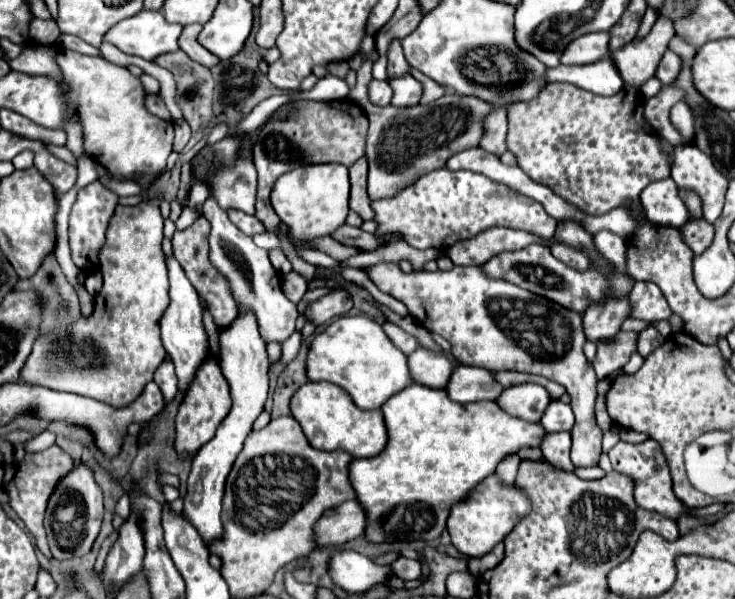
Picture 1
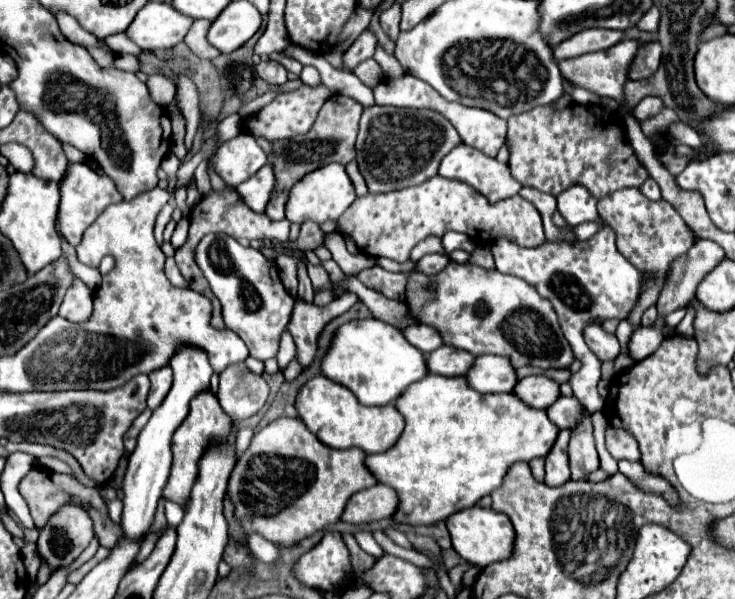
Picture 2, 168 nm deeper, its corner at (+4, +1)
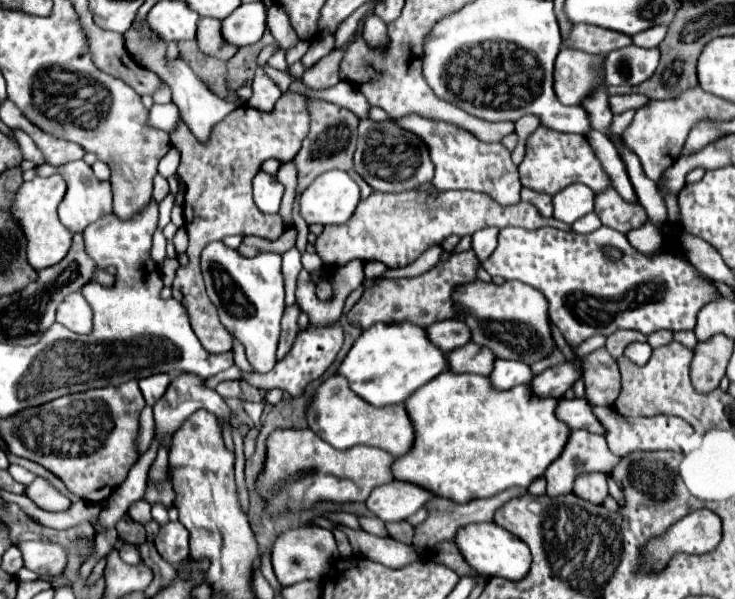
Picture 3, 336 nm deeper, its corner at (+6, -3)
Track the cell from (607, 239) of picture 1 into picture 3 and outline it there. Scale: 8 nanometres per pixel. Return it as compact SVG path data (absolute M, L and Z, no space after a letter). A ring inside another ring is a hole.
M570 184L554 198L554 218L564 224L574 224L578 218L594 210L594 192L584 184Z

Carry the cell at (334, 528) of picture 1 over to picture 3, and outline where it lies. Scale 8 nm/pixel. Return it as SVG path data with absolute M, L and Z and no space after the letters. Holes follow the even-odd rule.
M392 480L390 484L382 484L372 490L366 506L384 522L402 522L420 510L430 498L432 494L416 484Z

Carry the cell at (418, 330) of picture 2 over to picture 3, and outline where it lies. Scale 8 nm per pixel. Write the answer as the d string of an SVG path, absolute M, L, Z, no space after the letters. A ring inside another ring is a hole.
M458 320L434 322L432 326L426 328L426 334L428 334L428 340L436 344L444 354L470 342L470 330L466 328L464 322L458 322Z

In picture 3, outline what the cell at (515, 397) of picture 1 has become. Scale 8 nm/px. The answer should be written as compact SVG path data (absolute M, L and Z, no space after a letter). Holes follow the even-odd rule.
M582 358L572 364L560 364L556 368L550 368L538 376L532 378L530 388L540 398L562 398L564 392L582 376Z

